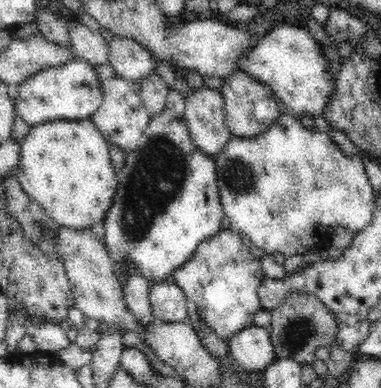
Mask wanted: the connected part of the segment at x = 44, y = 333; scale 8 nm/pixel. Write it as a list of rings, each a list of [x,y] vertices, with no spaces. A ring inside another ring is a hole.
[[[29,317],[26,318],[24,327],[26,327],[26,334],[32,336],[38,351],[56,353],[65,348],[76,350],[72,347],[64,328],[58,324],[46,322],[43,325],[37,325],[32,321],[32,317]]]

